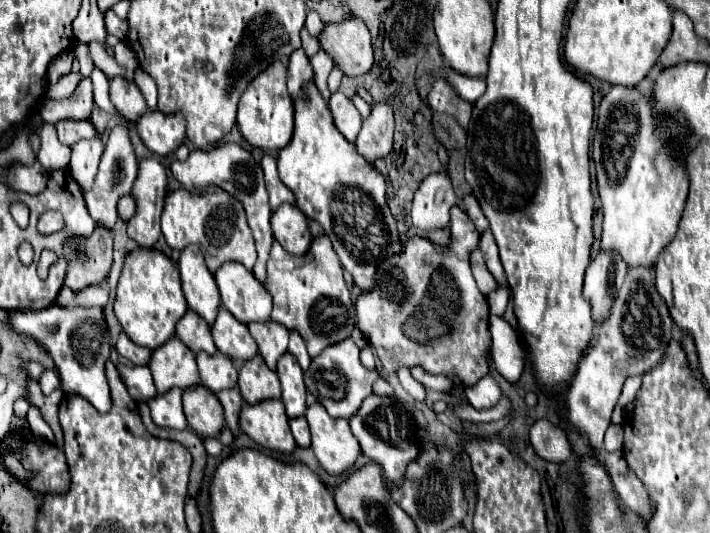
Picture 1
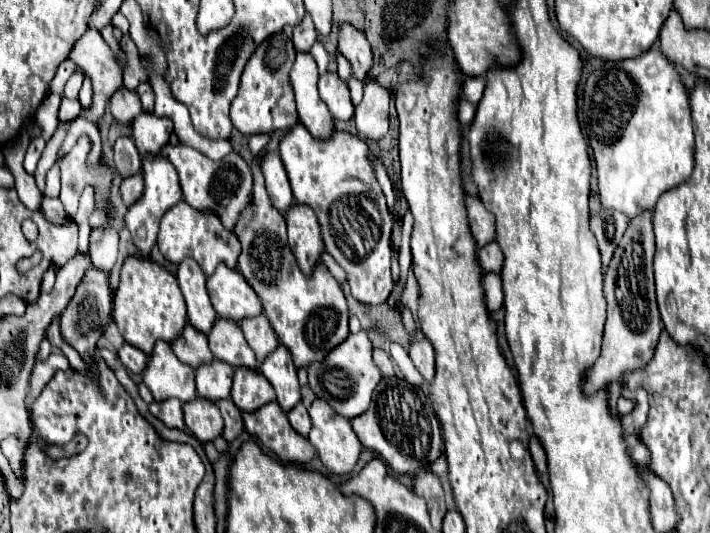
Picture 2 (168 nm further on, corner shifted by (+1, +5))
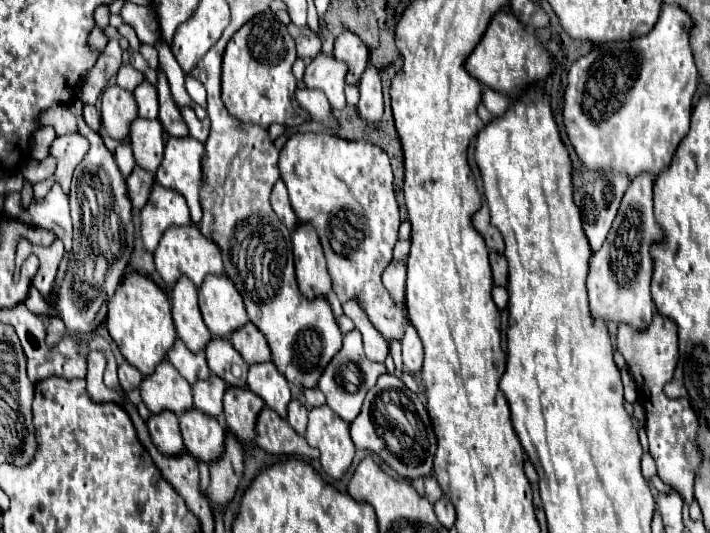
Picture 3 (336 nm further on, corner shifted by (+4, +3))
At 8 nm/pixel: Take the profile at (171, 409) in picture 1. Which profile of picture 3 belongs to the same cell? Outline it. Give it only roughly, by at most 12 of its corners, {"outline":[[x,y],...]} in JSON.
{"outline":[[150,414],[148,432],[160,452],[184,450],[178,416]]}

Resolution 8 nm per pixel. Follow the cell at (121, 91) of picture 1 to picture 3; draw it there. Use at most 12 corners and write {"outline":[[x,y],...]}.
{"outline":[[112,84],[100,96],[102,126],[124,140],[138,118],[134,94]]}

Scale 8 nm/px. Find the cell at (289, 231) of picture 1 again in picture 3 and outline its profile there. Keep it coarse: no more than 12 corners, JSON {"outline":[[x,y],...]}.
{"outline":[[300,222],[292,248],[300,292],[328,296],[332,282],[316,228]]}

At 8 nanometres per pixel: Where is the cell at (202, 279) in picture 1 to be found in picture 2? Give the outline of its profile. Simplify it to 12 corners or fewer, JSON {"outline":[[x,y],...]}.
{"outline":[[183,260],[177,282],[187,322],[209,334],[217,316],[195,260]]}

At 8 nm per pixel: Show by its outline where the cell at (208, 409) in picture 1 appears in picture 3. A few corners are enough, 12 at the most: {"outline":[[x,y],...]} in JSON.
{"outline":[[192,408],[180,414],[184,446],[202,462],[224,450],[224,428]]}

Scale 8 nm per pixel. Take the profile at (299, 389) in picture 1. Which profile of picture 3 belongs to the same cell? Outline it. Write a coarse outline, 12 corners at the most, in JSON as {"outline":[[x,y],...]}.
{"outline":[[272,362],[252,364],[248,388],[282,418],[290,402],[288,380]]}

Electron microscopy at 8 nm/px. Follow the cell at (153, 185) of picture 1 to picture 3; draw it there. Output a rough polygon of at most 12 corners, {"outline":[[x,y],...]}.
{"outline":[[154,182],[140,210],[144,248],[154,252],[168,226],[190,224],[184,196]]}

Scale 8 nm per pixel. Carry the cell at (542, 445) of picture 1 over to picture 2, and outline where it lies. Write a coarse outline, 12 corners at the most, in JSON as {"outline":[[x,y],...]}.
{"outline":[[531,436],[531,456],[537,472],[547,472],[543,446]]}

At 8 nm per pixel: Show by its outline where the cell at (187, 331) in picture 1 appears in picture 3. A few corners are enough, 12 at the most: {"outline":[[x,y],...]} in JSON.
{"outline":[[184,342],[168,360],[190,384],[212,374],[204,352],[190,352]]}

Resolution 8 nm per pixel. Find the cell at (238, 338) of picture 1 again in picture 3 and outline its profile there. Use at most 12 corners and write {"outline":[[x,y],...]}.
{"outline":[[228,338],[204,348],[210,370],[228,386],[246,386],[248,364]]}

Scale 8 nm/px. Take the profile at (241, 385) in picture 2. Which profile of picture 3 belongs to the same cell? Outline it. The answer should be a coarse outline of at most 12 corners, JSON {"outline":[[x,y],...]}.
{"outline":[[230,386],[224,420],[242,444],[254,440],[264,400]]}

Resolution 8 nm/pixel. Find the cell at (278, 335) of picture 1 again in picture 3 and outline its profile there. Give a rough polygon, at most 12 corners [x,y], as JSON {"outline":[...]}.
{"outline":[[252,322],[230,334],[248,364],[272,360],[268,340]]}

